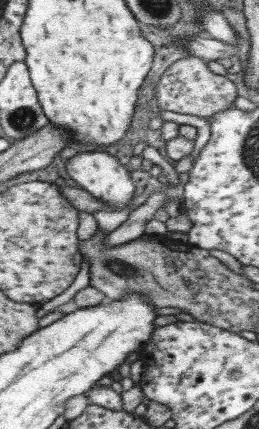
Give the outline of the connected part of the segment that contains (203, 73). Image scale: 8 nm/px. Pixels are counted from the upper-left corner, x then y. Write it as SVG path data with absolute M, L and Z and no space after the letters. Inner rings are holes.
M191 55L174 61L162 73L160 80L156 82L153 95L157 97L158 106L162 111L196 115L205 119L234 106L234 100L238 96L234 82L226 75L215 74L204 59Z

